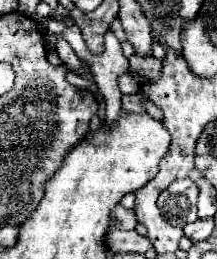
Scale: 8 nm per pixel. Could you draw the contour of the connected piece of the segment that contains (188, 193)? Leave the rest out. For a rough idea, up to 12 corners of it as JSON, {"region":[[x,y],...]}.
{"region":[[190,178],[170,184],[158,208],[170,226],[198,218],[196,184]]}

